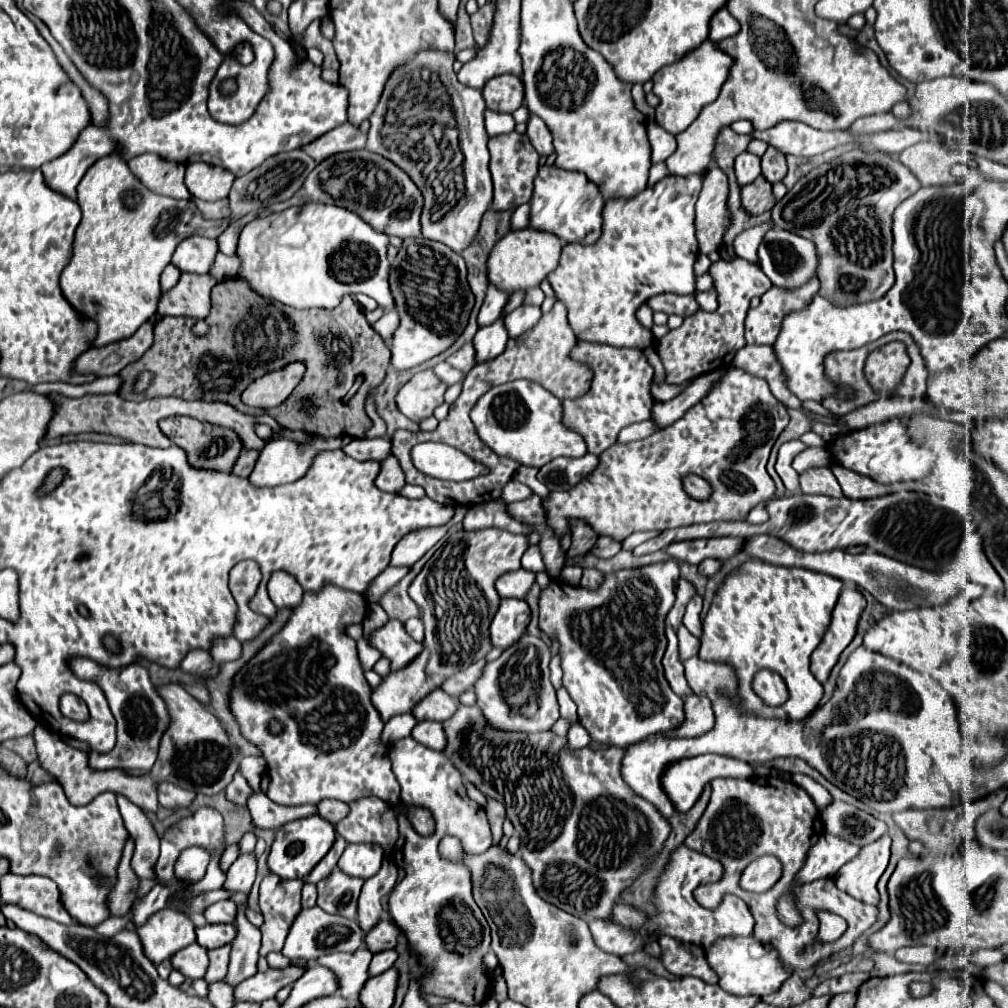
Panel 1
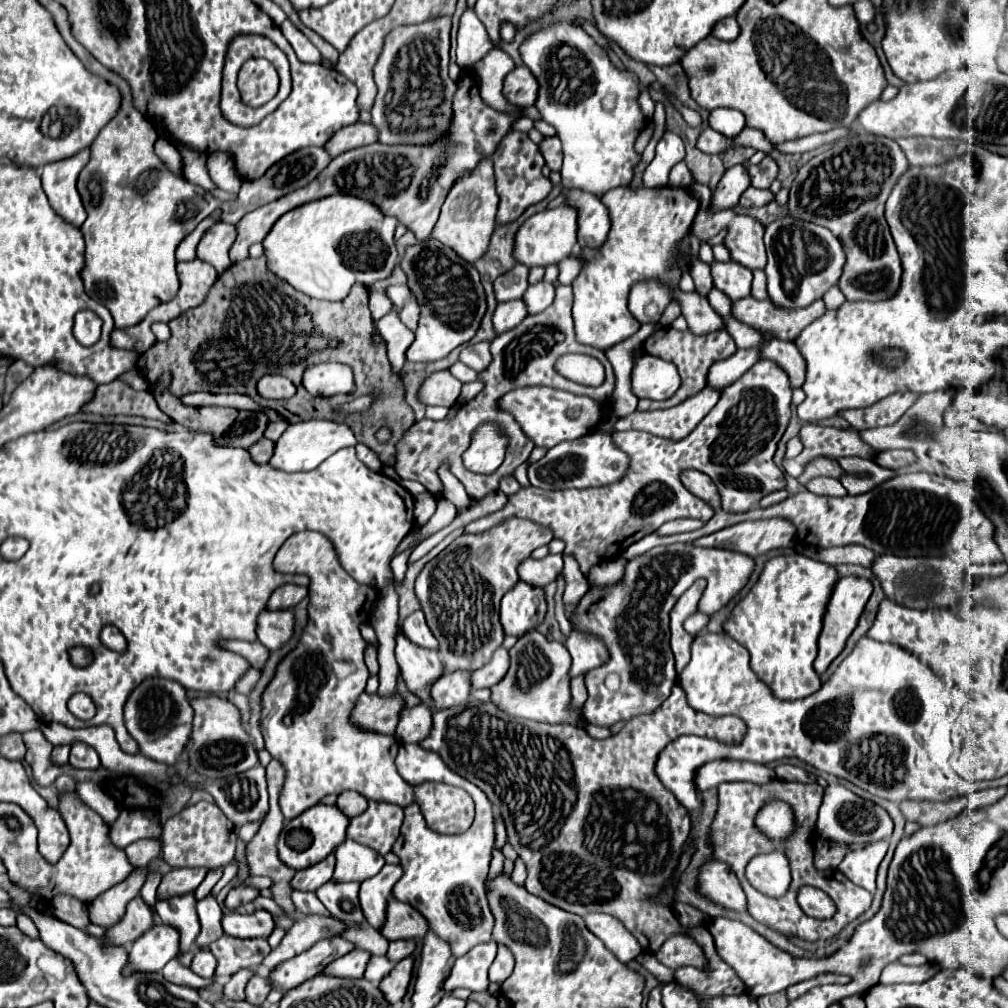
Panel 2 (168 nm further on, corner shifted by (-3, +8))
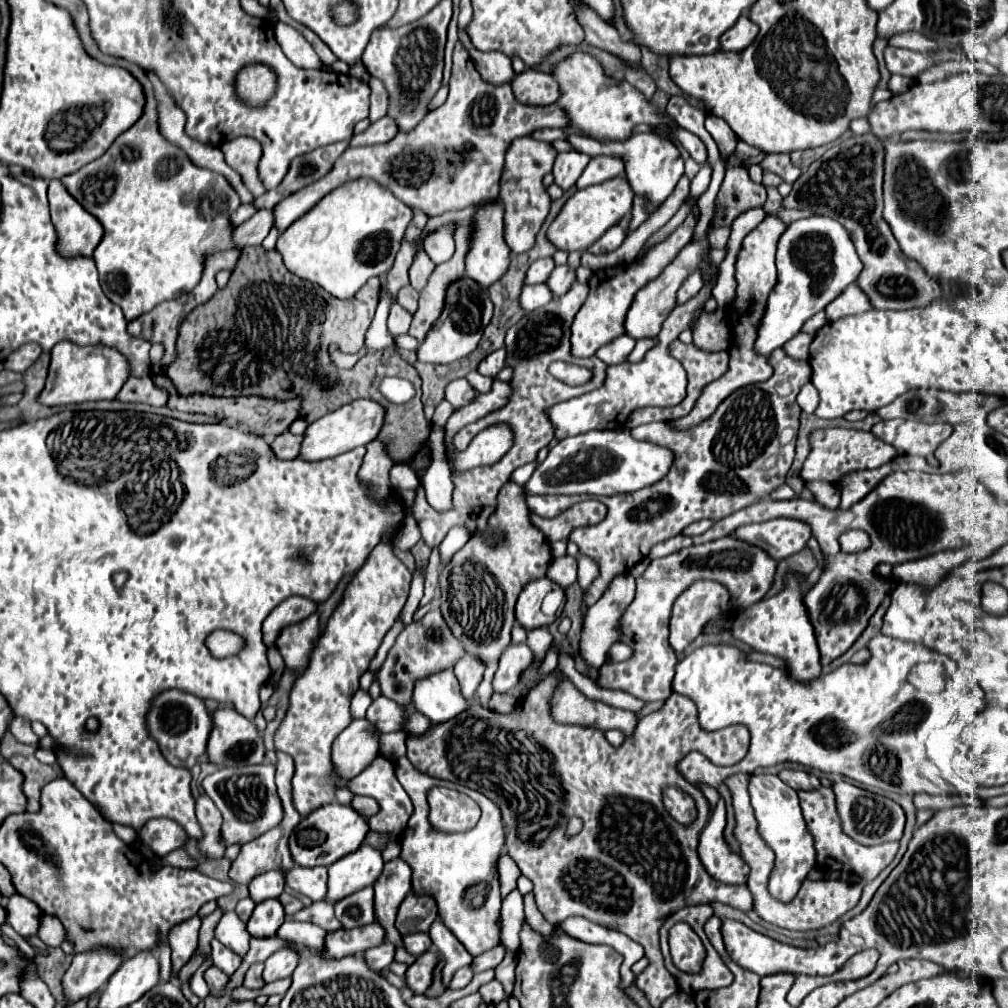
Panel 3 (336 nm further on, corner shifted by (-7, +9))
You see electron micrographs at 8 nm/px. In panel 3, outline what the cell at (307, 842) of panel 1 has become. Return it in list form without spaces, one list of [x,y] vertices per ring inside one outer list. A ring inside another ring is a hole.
[[[328,803],[312,811],[306,819],[298,823],[298,827],[290,835],[290,853],[296,865],[300,867],[316,867],[316,865],[332,865],[340,857],[356,851],[368,833],[368,821],[358,815],[352,807],[340,803]]]

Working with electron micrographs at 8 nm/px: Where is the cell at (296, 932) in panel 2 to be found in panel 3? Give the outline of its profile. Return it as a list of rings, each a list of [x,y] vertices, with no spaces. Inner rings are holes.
[[[284,947],[276,953],[272,953],[266,961],[264,961],[264,981],[270,983],[270,981],[276,981],[276,979],[282,979],[282,977],[290,977],[292,971],[296,969],[296,965],[300,963],[300,957],[302,953],[298,949],[290,949],[290,947]]]

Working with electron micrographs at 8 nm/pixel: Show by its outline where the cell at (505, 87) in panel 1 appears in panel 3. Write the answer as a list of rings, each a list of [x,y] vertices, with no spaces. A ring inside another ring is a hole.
[[[534,69],[518,73],[512,81],[512,91],[524,105],[552,105],[560,95],[554,77]]]

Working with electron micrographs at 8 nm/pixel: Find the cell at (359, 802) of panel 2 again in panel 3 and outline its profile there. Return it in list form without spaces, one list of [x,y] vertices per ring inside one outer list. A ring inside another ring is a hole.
[[[354,795],[350,807],[352,807],[356,813],[360,813],[364,819],[370,819],[370,817],[376,815],[378,809],[380,809],[378,803],[376,803],[376,799],[372,799],[372,797],[360,797],[360,795]]]

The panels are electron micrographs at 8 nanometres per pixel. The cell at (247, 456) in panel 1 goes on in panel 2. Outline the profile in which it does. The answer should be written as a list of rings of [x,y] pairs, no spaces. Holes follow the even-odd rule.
[[[260,438],[252,448],[250,448],[250,454],[254,458],[254,462],[260,462],[260,464],[266,464],[270,462],[272,454],[274,454],[274,442],[268,440],[268,438]]]

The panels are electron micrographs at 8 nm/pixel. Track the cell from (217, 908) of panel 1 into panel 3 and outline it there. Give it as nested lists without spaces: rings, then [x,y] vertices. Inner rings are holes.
[[[268,871],[268,873],[262,873],[258,877],[254,877],[248,885],[248,891],[250,891],[250,899],[254,903],[262,903],[266,899],[272,899],[272,897],[278,897],[284,889],[284,873],[282,871]]]

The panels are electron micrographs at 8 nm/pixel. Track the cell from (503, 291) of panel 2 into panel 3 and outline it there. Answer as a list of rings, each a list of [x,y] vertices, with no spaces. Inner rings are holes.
[[[548,257],[548,259],[538,259],[538,261],[534,261],[534,263],[530,265],[526,277],[524,277],[524,285],[544,283],[544,281],[550,277],[552,269],[554,269],[554,263],[552,263],[550,257]]]

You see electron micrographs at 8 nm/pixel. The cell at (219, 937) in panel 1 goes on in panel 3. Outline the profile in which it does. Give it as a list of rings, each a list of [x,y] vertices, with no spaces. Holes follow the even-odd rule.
[[[268,899],[256,905],[248,925],[248,933],[252,937],[274,937],[278,927],[284,923],[284,909],[278,899]]]

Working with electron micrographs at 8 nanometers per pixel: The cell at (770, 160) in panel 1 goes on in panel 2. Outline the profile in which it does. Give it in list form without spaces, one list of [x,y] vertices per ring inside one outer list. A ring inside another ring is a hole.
[[[764,158],[758,166],[748,166],[748,176],[750,176],[750,184],[754,188],[760,188],[760,190],[766,190],[770,188],[772,180],[776,178],[778,174],[778,166],[772,158]]]

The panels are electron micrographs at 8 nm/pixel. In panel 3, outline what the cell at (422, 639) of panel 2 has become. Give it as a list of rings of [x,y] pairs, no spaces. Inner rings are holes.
[[[432,607],[420,621],[410,623],[404,627],[404,631],[398,635],[394,647],[390,649],[378,679],[382,687],[382,695],[392,697],[394,701],[400,703],[410,703],[412,701],[412,685],[416,677],[426,677],[428,673],[436,673],[440,669],[454,667],[454,663],[464,655],[464,649],[460,649],[460,641],[456,641],[444,623],[440,609]]]

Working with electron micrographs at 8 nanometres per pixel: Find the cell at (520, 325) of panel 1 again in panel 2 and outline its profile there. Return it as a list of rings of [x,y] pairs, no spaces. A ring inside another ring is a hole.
[[[542,280],[538,284],[532,284],[524,294],[528,314],[538,314],[538,312],[546,310],[554,302],[554,294],[556,294],[556,286],[552,282]]]

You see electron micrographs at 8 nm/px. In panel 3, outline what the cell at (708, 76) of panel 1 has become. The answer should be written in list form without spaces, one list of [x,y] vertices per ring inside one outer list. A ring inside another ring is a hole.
[[[612,155],[594,157],[594,159],[590,159],[588,167],[580,175],[580,179],[576,181],[576,189],[584,189],[594,183],[618,177],[618,175],[624,175],[624,159],[612,157]]]

